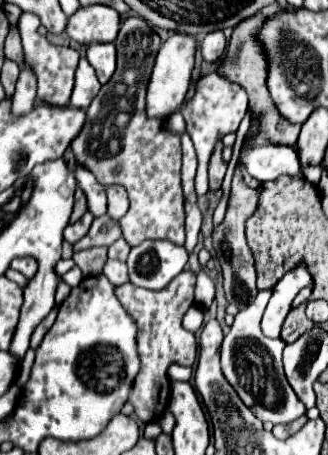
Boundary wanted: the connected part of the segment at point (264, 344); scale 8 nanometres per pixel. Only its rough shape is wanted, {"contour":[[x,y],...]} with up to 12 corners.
{"contour":[[272,290],[236,314],[224,378],[262,422],[306,412],[284,376],[278,338],[260,320]]}

